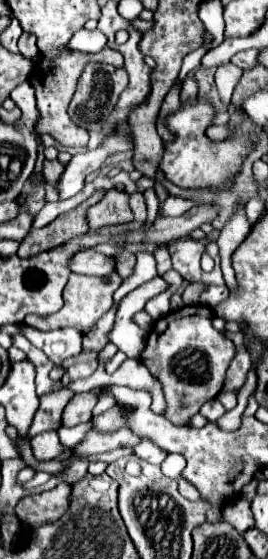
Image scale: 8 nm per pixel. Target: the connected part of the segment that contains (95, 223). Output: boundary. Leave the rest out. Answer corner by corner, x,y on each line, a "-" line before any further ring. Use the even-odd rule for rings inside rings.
108,190
106,196
88,210
90,228
100,228
106,224
126,224
134,220
128,206
128,194
124,190

